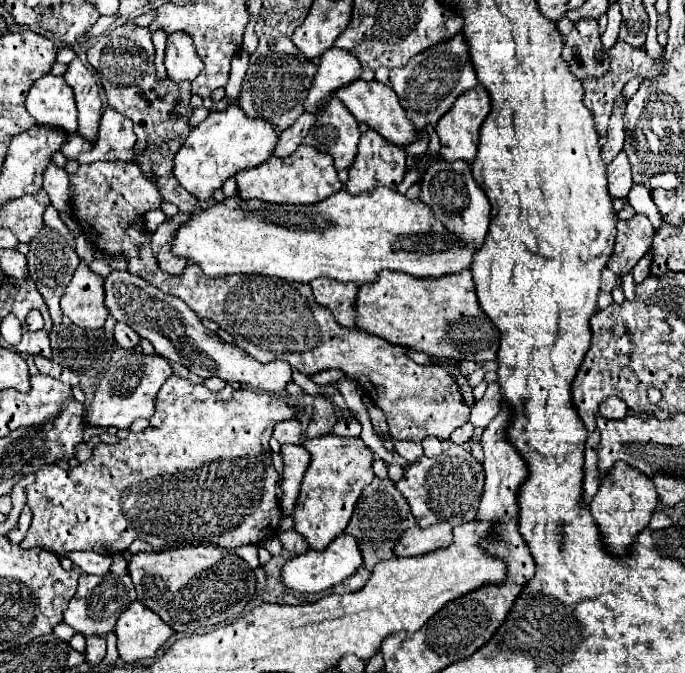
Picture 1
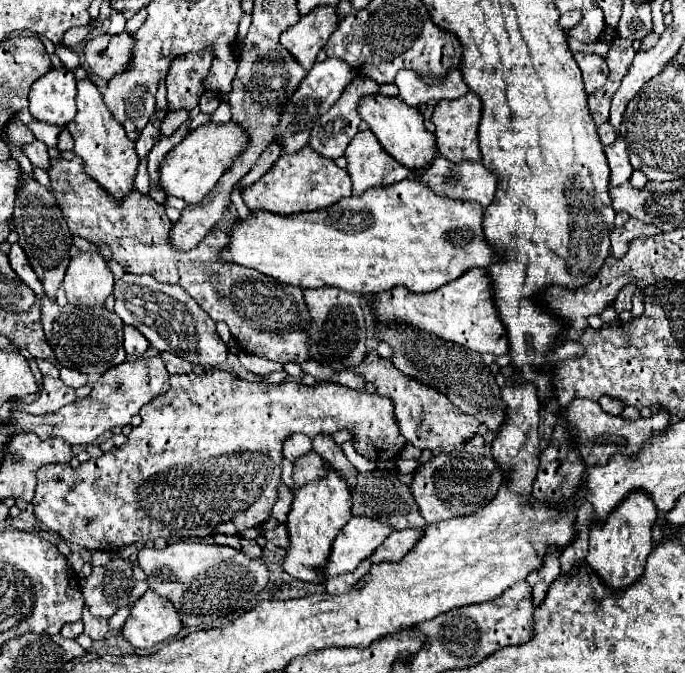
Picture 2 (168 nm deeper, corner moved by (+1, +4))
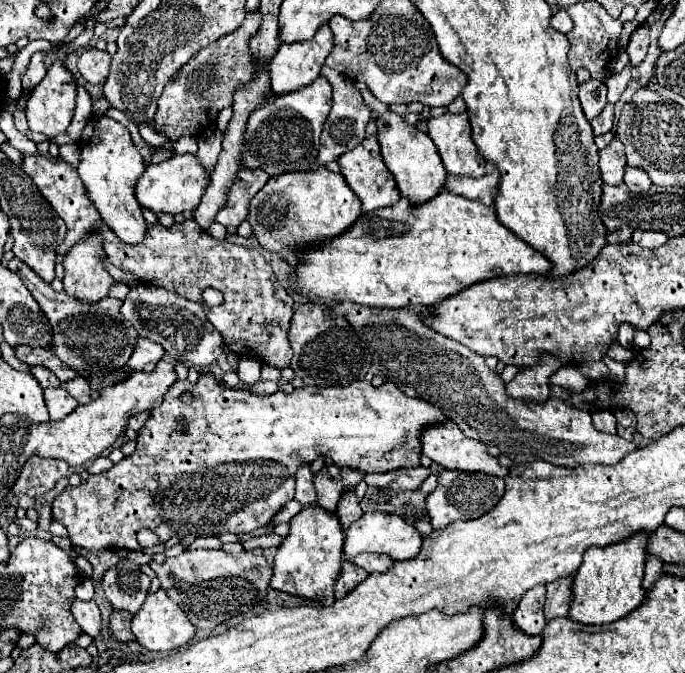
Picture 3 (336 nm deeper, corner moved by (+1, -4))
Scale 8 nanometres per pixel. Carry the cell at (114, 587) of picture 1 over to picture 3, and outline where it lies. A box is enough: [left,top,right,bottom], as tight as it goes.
[101,560,151,614]

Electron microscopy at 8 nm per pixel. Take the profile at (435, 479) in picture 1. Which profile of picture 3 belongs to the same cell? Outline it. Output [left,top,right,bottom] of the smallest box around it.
[427,470,505,530]

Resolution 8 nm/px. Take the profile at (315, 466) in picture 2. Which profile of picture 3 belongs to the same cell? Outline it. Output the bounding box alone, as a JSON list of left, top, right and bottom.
[313,468,363,512]

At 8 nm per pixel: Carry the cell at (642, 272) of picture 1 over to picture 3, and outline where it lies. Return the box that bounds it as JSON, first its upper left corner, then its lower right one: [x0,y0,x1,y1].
[617,322,633,348]

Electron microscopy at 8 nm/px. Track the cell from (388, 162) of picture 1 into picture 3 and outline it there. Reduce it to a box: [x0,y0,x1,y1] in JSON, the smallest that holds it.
[337,136,401,212]

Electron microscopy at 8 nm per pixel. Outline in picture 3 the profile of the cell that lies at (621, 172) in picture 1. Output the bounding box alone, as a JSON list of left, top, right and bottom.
[599,138,625,186]

